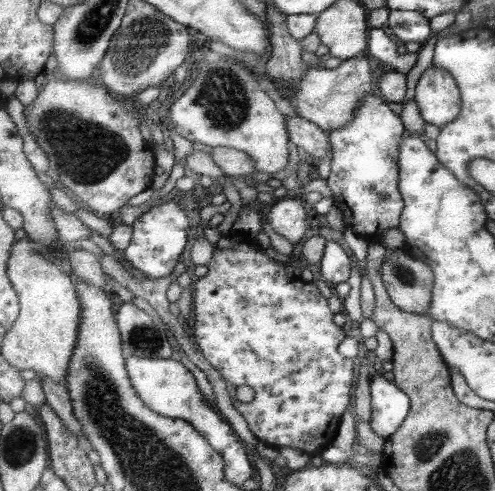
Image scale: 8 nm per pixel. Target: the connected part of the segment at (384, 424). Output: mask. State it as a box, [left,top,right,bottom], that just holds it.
[371,372,413,440]

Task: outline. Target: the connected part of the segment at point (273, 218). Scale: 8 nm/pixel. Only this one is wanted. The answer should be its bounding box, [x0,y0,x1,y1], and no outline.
[263,198,309,246]

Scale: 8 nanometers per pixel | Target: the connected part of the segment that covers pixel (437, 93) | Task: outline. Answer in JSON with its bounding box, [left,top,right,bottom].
[415,64,463,128]

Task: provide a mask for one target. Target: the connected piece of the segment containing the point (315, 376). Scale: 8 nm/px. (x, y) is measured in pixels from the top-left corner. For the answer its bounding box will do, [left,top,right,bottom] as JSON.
[195,230,355,456]

